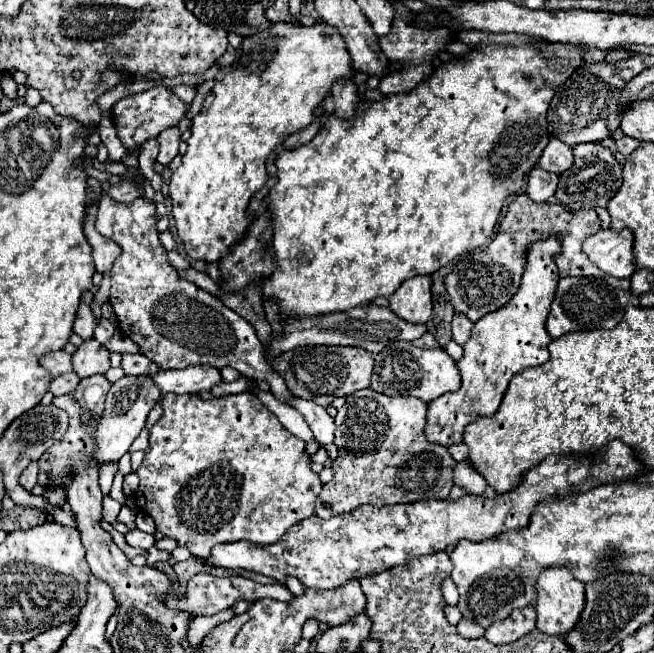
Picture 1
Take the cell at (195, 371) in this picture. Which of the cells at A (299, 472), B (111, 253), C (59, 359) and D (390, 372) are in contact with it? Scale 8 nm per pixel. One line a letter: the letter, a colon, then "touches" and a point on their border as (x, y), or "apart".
A: touches (179, 394)
B: apart
C: apart
D: apart

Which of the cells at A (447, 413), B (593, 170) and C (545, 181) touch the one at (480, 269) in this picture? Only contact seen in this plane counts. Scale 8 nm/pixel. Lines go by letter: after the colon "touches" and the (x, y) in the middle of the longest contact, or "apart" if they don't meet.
A: touches (525, 269)
B: touches (575, 210)
C: touches (534, 200)

